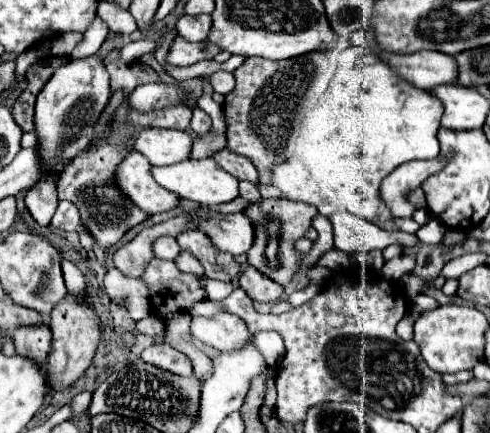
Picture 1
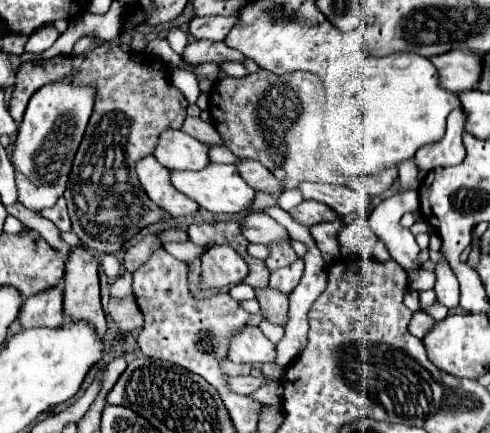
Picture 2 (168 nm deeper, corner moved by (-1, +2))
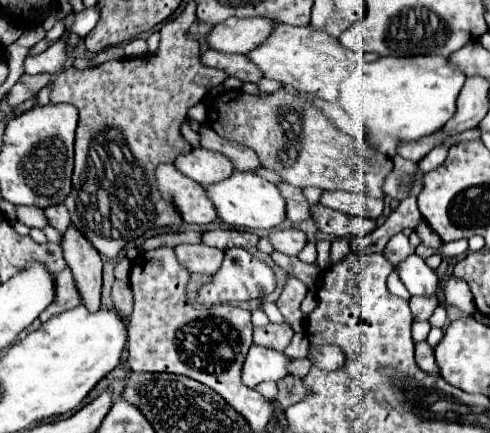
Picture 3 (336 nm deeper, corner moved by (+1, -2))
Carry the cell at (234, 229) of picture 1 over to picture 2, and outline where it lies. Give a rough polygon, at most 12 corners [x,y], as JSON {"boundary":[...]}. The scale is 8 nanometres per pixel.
{"boundary":[[266,213],[238,223],[248,243],[270,243],[288,231]]}

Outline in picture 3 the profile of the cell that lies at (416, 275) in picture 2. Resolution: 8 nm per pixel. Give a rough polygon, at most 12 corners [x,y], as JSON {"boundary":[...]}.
{"boundary":[[434,297],[410,299],[414,319],[430,319],[438,301]]}

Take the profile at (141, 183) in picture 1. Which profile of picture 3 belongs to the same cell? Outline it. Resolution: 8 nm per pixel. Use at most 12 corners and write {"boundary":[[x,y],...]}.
{"boundary":[[158,165],[162,197],[188,225],[218,217],[206,189],[174,165]]}

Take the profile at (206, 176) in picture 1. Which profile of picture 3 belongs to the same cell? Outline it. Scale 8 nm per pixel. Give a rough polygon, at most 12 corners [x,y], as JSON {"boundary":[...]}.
{"boundary":[[236,171],[208,185],[218,217],[270,231],[286,221],[278,185]]}

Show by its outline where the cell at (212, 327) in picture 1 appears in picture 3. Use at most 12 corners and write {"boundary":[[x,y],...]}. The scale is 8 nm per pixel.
{"boundary":[[250,347],[242,381],[254,389],[288,375],[286,355]]}

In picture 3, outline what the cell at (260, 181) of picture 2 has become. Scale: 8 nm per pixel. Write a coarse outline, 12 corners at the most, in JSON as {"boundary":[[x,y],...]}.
{"boundary":[[278,185],[286,197],[288,219],[300,223],[310,219],[312,205],[302,189]]}

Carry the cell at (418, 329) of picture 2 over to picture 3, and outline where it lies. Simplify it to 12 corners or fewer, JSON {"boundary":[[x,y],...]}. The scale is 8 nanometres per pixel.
{"boundary":[[416,345],[416,363],[424,373],[438,375],[430,345]]}

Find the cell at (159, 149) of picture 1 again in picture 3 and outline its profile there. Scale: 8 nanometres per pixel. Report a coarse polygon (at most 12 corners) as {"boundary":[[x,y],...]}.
{"boundary":[[198,147],[174,165],[200,185],[234,173],[226,155]]}

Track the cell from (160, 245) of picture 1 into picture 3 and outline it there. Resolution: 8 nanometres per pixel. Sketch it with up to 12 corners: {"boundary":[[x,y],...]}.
{"boundary":[[178,245],[178,261],[214,275],[224,259],[208,245]]}

